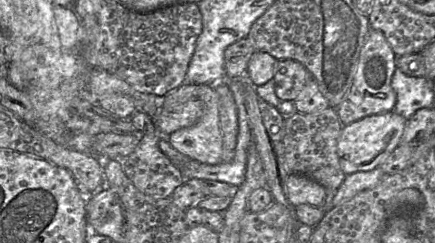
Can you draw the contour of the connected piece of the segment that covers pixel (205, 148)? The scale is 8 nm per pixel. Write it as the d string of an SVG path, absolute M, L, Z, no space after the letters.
M198 84L197 97L204 102L202 117L192 126L167 136L170 144L187 157L215 165L222 163L222 132L220 129L218 94L214 85Z

